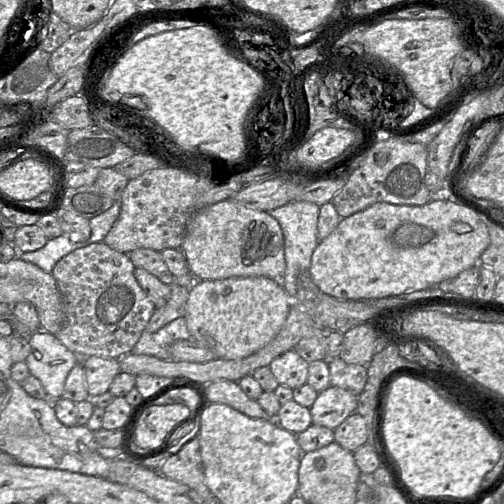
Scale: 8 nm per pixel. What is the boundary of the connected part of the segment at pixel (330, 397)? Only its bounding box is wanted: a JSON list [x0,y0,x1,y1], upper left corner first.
[310,385,358,430]

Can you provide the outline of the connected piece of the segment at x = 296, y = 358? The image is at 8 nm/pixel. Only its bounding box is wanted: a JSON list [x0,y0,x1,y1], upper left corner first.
[268,350,309,389]

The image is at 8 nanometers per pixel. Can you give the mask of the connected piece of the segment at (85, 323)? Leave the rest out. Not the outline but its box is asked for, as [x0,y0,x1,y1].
[51,242,155,359]

